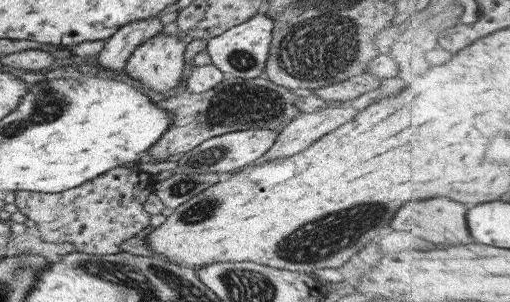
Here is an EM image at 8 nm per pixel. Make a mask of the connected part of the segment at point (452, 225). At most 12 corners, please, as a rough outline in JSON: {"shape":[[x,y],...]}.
{"shape":[[447,197],[409,201],[391,229],[431,227],[471,243],[469,205]]}

